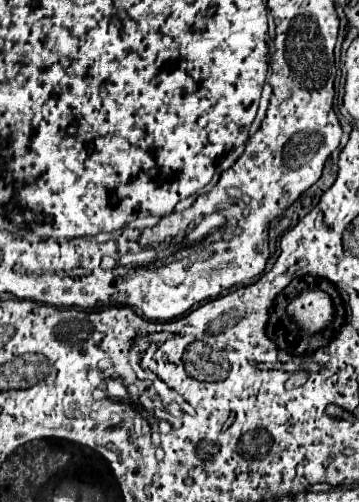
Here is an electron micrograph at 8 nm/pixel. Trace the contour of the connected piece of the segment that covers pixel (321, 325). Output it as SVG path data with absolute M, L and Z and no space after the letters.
M320 289L316 291L304 291L298 295L286 309L300 327L304 327L308 333L316 333L320 329L326 329L332 323L334 317L334 307L332 301L326 293Z

